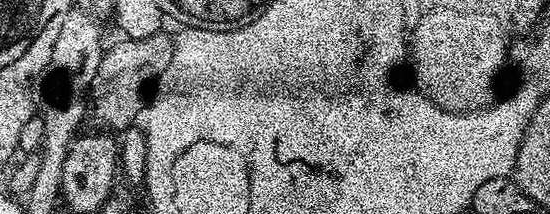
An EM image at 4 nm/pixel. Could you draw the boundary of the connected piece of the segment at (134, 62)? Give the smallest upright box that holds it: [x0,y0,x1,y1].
[89,33,175,133]

